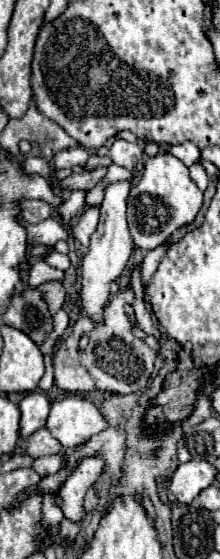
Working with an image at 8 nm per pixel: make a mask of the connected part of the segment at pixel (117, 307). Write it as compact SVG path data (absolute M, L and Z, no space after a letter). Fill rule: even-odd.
M130 288L120 290L104 308L104 322L92 324L90 318L82 316L74 324L74 330L70 336L66 336L58 350L54 352L54 384L64 392L118 392L118 394L130 394L140 392L148 386L148 378L154 370L154 358L156 352L146 346L142 340L134 338L130 328L130 320L124 314L124 304L132 304L134 294ZM82 334L90 334L90 346L86 352L78 352L78 338Z

